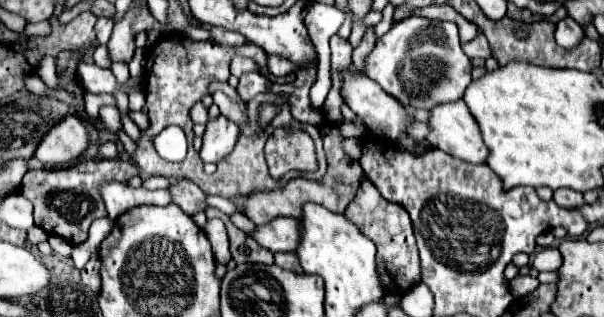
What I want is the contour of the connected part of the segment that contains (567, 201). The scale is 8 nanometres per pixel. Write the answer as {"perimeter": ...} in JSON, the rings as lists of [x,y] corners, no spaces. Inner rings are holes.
{"perimeter":[[[560,188],[560,190],[554,190],[554,202],[558,206],[564,206],[564,208],[578,208],[580,204],[584,204],[584,198],[576,190]]]}

